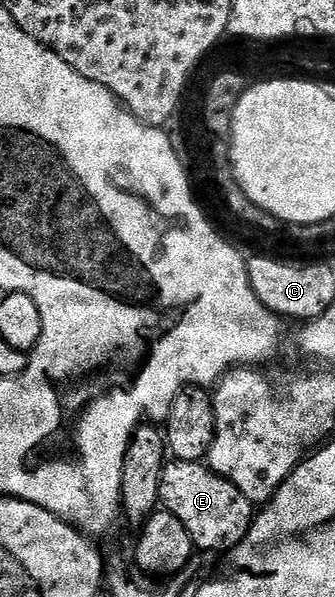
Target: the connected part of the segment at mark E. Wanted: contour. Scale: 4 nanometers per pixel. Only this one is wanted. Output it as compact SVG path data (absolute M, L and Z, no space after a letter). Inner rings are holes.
M169 460L162 471L160 505L186 527L197 550L209 549L220 554L246 539L246 531L250 531L254 516L252 501L246 499L234 483L209 469L204 461Z

